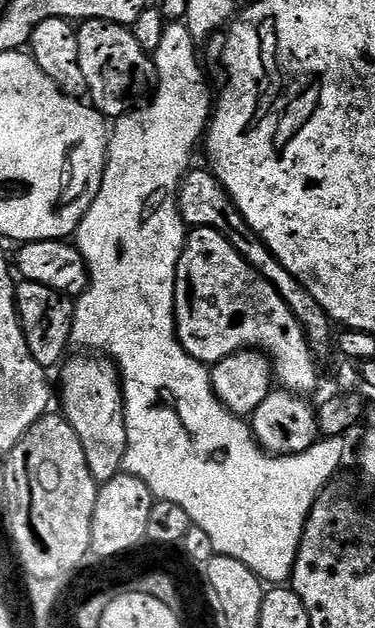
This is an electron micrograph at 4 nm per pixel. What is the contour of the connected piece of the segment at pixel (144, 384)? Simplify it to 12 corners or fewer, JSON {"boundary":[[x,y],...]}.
{"boundary":[[183,20],[74,234],[71,344],[123,472],[272,587],[344,437],[278,457],[176,337],[176,199],[214,109]]}

